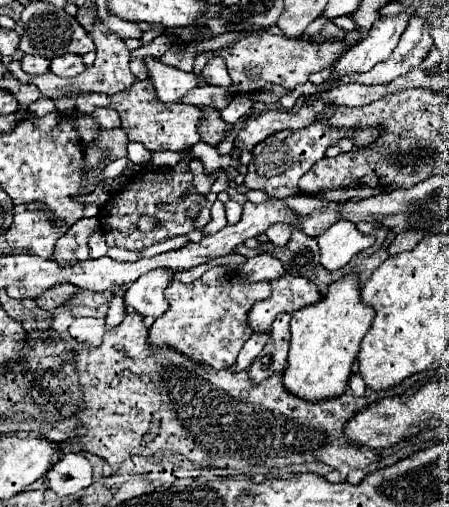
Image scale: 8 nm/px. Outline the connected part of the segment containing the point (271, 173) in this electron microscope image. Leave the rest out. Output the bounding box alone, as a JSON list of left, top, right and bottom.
[245,122,383,198]

